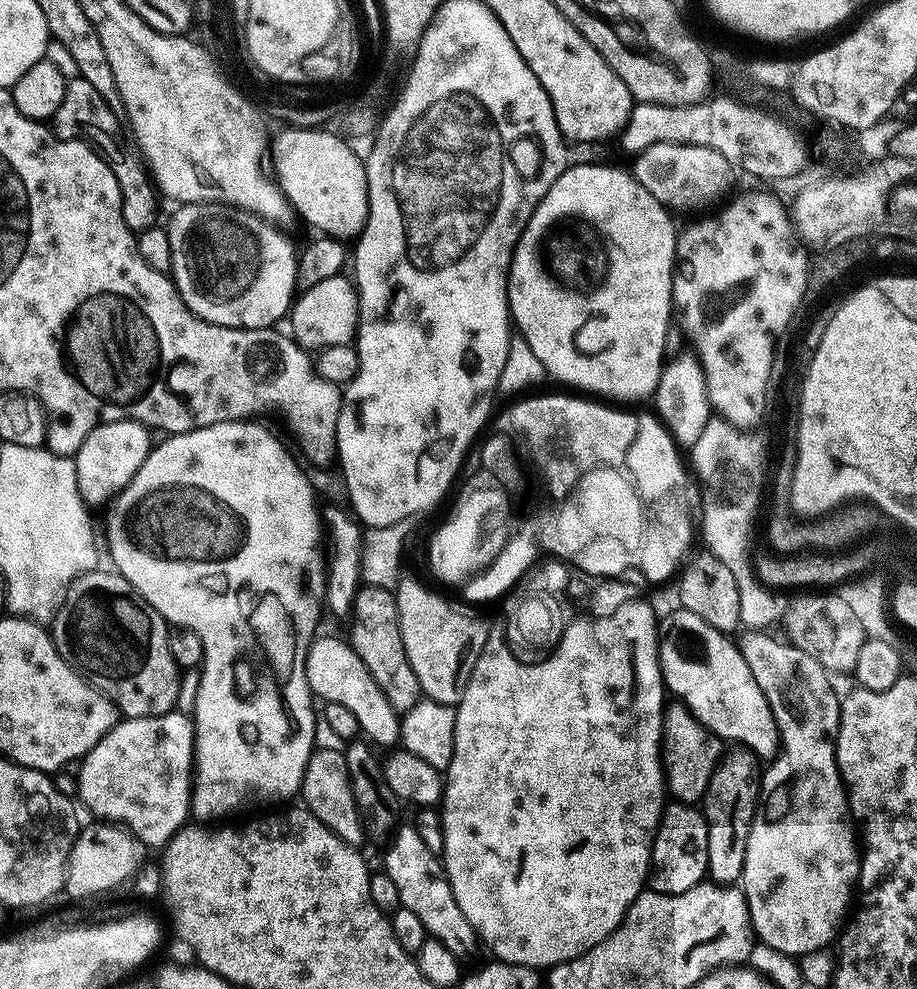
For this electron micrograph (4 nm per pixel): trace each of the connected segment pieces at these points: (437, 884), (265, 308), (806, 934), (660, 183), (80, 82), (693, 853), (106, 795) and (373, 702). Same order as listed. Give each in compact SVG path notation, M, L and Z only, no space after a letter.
M411 823L404 824L392 836L388 849L384 852L383 871L398 886L400 902L406 910L414 910L422 926L426 926L431 939L442 942L442 946L454 953L455 956L467 958L478 948L478 937L474 926L466 922L466 914L458 910L458 902L454 898L451 886L443 863L438 859L437 853L426 850L426 842L418 838L418 830Z
M186 204L177 207L172 221L166 224L168 237L170 238L170 254L172 255L172 271L170 279L180 293L182 302L193 314L207 324L217 324L227 328L270 328L279 325L279 320L289 315L294 303L294 297L298 292L298 248L295 248L286 237L280 233L277 225L264 220L253 218L249 213L233 208L231 204Z
M745 631L744 641L739 641L740 652L746 658L746 666L750 666L750 674L754 674L754 682L766 694L766 702L774 714L774 722L780 731L779 751L774 759L763 769L762 779L758 784L758 799L756 801L756 817L752 819L750 838L746 842L746 858L744 859L744 874L742 877L742 891L744 900L748 903L748 913L752 919L752 931L759 943L772 947L774 951L783 952L791 958L799 958L807 952L819 952L827 949L837 939L838 929L845 919L844 911L849 908L854 900L854 889L857 887L860 878L860 857L861 849L858 847L858 836L854 831L853 821L850 819L848 807L848 794L844 781L840 779L840 768L836 764L836 745L834 743L838 730L840 729L840 701L841 697L836 696L832 689L829 673L810 654L806 654L801 648L783 639L775 640L767 631Z
M658 143L635 157L632 173L650 195L671 211L688 212L718 199L730 184L731 165L709 147Z
M81 78L68 80L62 106L58 106L58 110L52 115L50 127L56 139L83 140L97 149L100 155L112 165L112 173L118 178L120 193L124 199L122 218L126 222L126 226L130 226L133 234L145 232L147 228L153 227L157 223L157 189L154 187L145 165L139 159L136 161L128 153L128 148L124 145L124 132L120 129L122 128L122 121L114 116L110 106L106 104L105 98L102 98L97 90L94 90L94 86L90 82Z
M671 801L664 807L660 826L652 839L652 863L649 867L649 889L670 896L685 893L701 883L708 869L708 821L693 805Z
M173 710L167 712L165 716L147 716L146 718L134 718L129 720L127 718L121 719L114 725L107 734L105 734L98 743L94 745L86 755L79 761L78 767L78 800L81 805L85 804L90 811L93 812L93 817L99 818L104 822L122 822L123 827L127 828L141 845L147 846L157 850L163 849L171 840L172 835L185 827L186 821L190 816L190 805L192 803L192 785L194 783L194 749L196 746L196 733L194 731L194 724L187 715L180 711Z
M317 635L308 647L308 661L304 664L308 687L312 689L317 697L321 696L321 701L338 702L358 718L358 726L361 733L373 745L391 749L400 738L400 721L401 717L390 706L386 694L374 682L370 670L358 658L358 654L353 650L351 643L347 639L339 640L336 636Z

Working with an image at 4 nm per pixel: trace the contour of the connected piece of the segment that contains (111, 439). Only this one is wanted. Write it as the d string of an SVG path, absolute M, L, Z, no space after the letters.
M125 418L97 425L74 454L76 481L85 505L103 505L111 501L116 493L123 491L142 466L142 462L146 462L148 453L152 451L154 439L152 440L151 435L153 436L153 433L148 425L138 420Z

